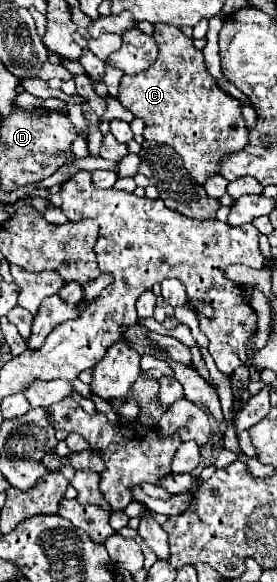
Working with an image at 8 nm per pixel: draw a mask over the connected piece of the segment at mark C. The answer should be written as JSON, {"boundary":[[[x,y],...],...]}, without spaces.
{"boundary":[[[156,24],[154,40],[158,44],[158,60],[140,74],[124,74],[118,100],[136,118],[146,122],[146,140],[172,146],[184,160],[184,168],[190,176],[198,184],[204,184],[208,176],[218,174],[218,162],[224,154],[240,152],[248,146],[242,102],[218,86],[216,78],[206,70],[202,50],[198,50],[194,40],[184,36],[180,28]]]}

